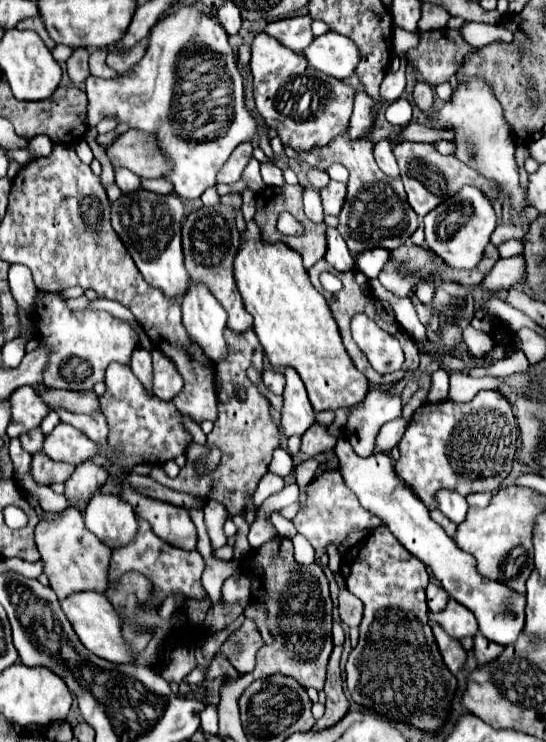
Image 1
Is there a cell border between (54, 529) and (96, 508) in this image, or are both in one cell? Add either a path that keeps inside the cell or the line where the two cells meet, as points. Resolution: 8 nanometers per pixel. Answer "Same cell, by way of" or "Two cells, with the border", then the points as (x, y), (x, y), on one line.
Two cells, with the border (82, 510), (88, 530), (111, 549)

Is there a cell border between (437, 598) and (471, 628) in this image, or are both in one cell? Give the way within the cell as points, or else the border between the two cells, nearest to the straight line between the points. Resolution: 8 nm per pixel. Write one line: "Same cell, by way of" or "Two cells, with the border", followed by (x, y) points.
Two cells, with the border (429, 610), (430, 612), (434, 613), (441, 612), (446, 607), (449, 598)

